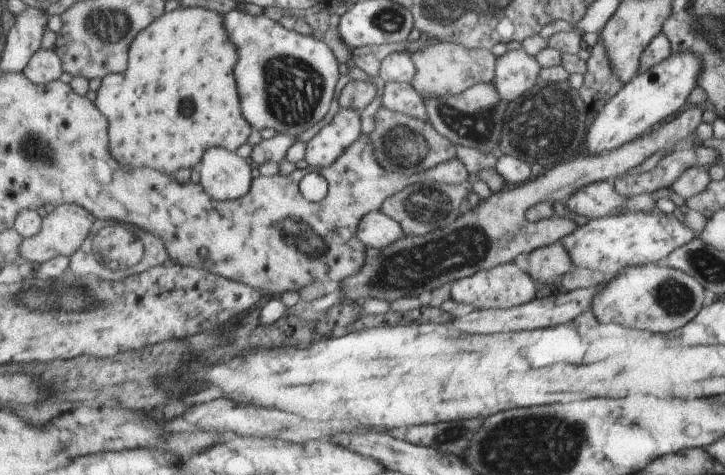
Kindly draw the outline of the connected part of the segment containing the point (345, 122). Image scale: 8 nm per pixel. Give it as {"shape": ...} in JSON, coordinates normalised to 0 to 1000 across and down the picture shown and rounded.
{"shape":[[[466,225],[455,257],[422,301],[422,341],[428,352],[452,354],[487,303],[497,278],[497,240],[488,229]]]}

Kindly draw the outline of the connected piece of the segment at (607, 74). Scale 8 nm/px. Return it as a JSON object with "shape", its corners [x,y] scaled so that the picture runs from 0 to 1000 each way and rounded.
{"shape":[[[828,74],[822,93],[814,103],[814,112],[810,126],[811,152],[807,156],[804,181],[799,187],[799,200],[818,244],[858,189],[862,175],[846,149],[843,126]]]}

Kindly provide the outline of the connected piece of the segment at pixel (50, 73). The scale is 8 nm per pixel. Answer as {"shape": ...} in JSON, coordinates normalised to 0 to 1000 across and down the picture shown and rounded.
{"shape":[[[55,103],[34,154],[39,164],[54,179],[62,179],[86,164],[90,147],[86,143],[86,120],[76,103]]]}

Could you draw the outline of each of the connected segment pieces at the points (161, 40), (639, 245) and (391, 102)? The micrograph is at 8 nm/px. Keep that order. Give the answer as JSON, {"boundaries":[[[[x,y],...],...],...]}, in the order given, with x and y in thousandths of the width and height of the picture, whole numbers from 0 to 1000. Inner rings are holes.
{"boundaries":[[[[248,15],[230,25],[189,76],[179,107],[179,147],[142,166],[131,213],[154,257],[154,318],[168,345],[210,349],[237,368],[251,354],[273,349],[295,309],[327,318],[342,301],[348,269],[335,246],[320,156],[328,131],[327,101],[314,80],[308,27],[280,15]]],[[[902,438],[897,446],[869,444],[817,461],[779,497],[772,512],[782,522],[794,564],[828,571],[840,589],[865,562],[914,552],[928,526],[949,514],[960,497],[937,448],[920,453]]],[[[531,175],[527,189],[527,223],[541,236],[590,253],[585,206],[567,175]]]]}

